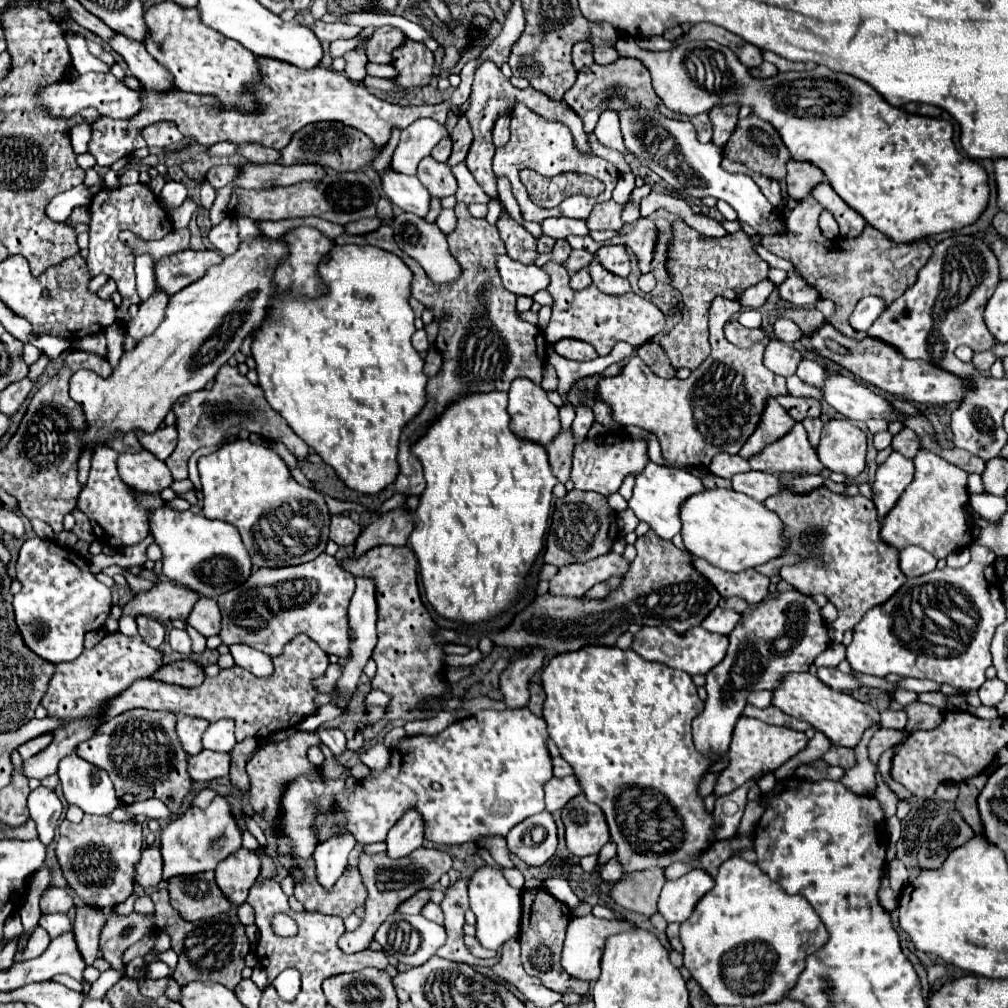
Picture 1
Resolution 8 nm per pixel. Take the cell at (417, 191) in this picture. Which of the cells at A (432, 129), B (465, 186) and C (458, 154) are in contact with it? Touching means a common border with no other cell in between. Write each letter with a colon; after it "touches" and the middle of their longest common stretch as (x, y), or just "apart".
A: touches (401, 173)
B: apart
C: apart

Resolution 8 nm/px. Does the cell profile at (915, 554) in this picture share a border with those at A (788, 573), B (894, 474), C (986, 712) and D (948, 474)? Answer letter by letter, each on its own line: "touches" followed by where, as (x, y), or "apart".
A: touches (900, 566)
B: apart
C: apart
D: touches (922, 549)

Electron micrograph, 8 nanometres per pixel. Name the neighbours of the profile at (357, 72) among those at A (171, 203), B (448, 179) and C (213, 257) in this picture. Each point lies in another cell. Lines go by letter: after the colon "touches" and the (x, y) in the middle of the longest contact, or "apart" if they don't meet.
A: apart
B: apart
C: apart

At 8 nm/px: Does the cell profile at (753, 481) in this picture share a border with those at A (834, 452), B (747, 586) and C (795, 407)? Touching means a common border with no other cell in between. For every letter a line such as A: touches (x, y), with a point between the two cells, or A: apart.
A: apart
B: apart
C: apart

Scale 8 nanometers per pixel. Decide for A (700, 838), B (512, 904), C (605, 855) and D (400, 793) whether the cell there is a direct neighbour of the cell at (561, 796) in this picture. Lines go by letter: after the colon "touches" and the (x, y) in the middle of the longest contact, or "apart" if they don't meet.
A: touches (578, 782)
B: apart
C: apart
D: touches (543, 792)

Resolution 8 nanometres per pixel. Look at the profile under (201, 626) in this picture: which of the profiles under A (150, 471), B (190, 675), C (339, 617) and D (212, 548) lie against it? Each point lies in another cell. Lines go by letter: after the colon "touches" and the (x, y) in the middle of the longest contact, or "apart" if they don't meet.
A: apart
B: apart
C: touches (221, 622)
D: touches (208, 597)

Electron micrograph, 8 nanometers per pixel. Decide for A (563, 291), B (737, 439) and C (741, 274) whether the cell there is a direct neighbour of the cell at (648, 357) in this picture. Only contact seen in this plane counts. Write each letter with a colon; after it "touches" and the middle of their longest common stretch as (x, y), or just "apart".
A: touches (644, 343)
B: touches (650, 368)
C: touches (666, 355)

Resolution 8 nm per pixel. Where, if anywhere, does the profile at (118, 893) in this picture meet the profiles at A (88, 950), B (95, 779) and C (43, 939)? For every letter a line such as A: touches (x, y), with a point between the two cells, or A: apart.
A: touches (90, 904)
B: touches (96, 815)
C: apart

